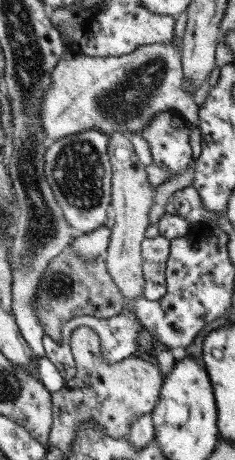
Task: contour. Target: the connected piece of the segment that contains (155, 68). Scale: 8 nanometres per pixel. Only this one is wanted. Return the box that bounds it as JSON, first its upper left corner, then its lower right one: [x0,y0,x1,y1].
[39,40,198,142]

